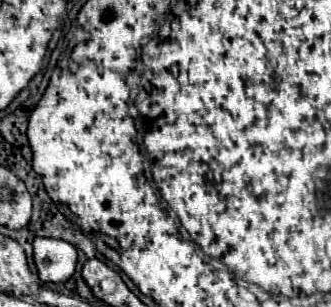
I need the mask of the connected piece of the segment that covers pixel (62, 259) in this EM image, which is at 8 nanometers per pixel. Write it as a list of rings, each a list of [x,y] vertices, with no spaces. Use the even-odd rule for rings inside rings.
[[[35,238],[35,266],[41,282],[67,282],[77,266],[77,250],[65,240]]]

